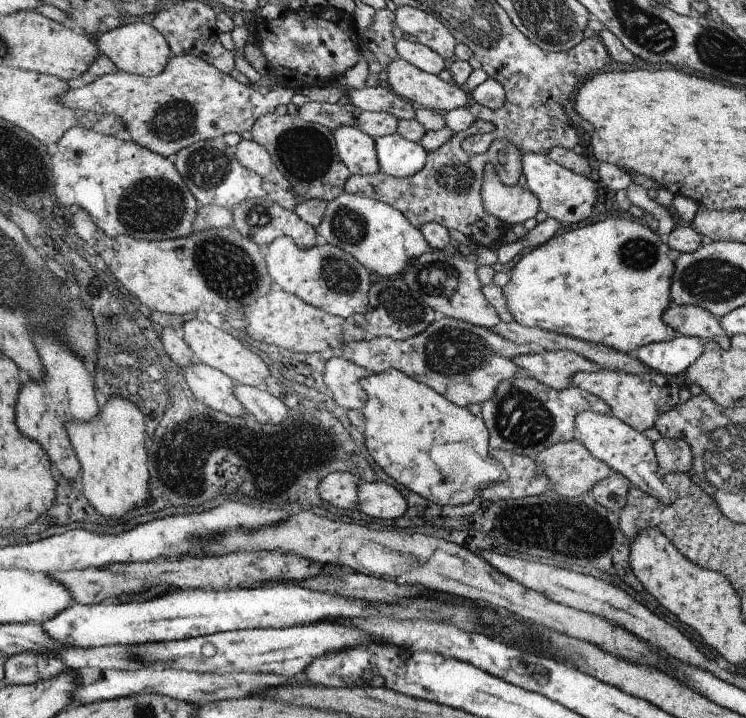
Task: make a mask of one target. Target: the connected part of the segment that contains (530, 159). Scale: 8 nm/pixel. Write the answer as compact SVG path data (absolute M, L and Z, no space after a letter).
M534 153L523 154L522 168L525 186L539 198L539 210L557 220L562 227L588 220L594 214L594 204L598 200L598 181L594 177L582 176L554 162L548 155Z

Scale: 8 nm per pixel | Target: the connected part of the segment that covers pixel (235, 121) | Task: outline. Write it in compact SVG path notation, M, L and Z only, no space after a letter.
M196 55L172 56L169 64L155 77L117 70L101 76L89 85L73 85L61 96L70 109L120 117L132 141L155 153L173 159L174 155L198 141L223 137L229 132L252 130L257 118L284 104L294 96L294 88L278 83L266 96L236 82L230 73L218 70Z

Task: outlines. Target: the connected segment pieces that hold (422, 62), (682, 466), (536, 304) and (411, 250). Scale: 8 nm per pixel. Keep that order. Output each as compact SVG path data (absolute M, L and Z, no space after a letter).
M401 39L397 40L395 47L400 58L427 73L438 75L445 67L448 67L448 60L444 60L435 50L420 42Z
M662 437L653 447L660 470L665 472L689 473L692 470L693 454L690 446L680 438Z
M608 216L594 224L554 235L524 254L511 270L510 282L502 287L503 293L509 311L521 325L565 334L632 354L643 346L670 341L680 335L662 320L664 311L673 304L670 287L675 262L668 252L670 247L666 238L659 237L638 219Z
M346 192L329 201L322 222L316 227L323 242L341 248L344 252L351 254L362 266L365 266L374 278L390 278L403 274L407 266L415 258L424 253L434 250L424 238L419 228L411 225L411 222L393 206L375 201L366 197Z

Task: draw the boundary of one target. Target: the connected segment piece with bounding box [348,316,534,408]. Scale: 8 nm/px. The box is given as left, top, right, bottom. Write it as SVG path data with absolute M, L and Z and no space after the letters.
M444 316L436 318L420 334L403 341L397 341L390 337L376 337L369 341L350 342L348 346L354 350L352 362L367 368L370 373L380 374L396 369L411 379L433 388L438 394L462 408L466 408L469 404L476 404L476 402L482 404L484 401L490 400L502 381L510 380L522 374L513 358L534 352L530 345L516 344L512 340L495 333L493 329Z

